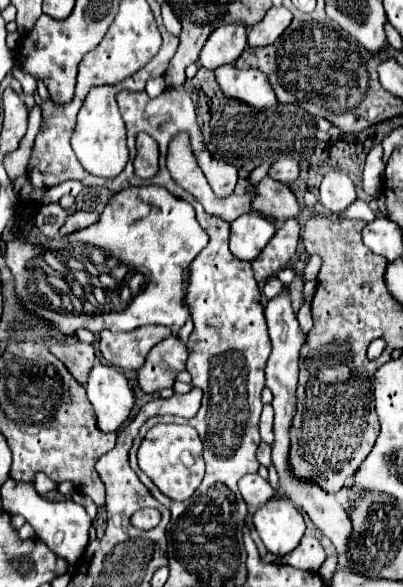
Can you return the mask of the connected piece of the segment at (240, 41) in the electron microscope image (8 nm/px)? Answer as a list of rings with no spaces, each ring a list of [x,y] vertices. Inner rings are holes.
[[[231,25],[231,27],[219,27],[211,33],[211,39],[207,39],[199,61],[207,69],[217,69],[221,65],[233,63],[247,45],[247,31],[243,25]]]

